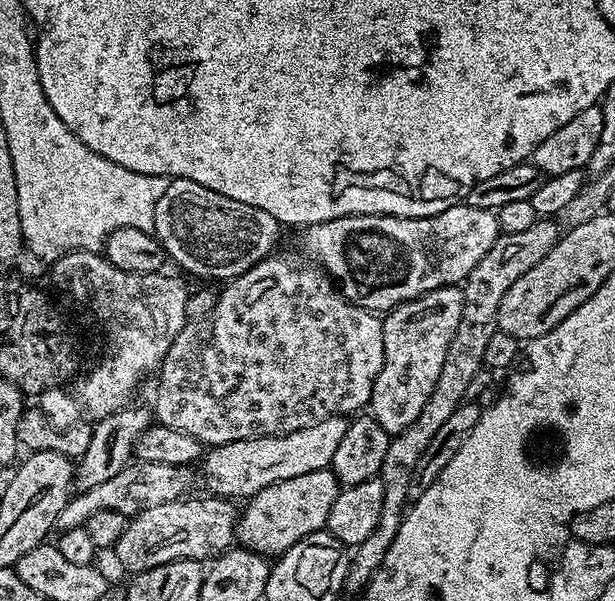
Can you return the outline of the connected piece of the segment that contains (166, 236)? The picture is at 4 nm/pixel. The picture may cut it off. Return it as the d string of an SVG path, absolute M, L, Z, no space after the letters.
M169 179L166 194L158 198L158 206L154 210L155 237L160 241L165 253L176 264L185 268L189 277L205 276L208 280L227 282L237 276L246 274L260 260L269 259L276 235L282 232L282 226L266 210L258 210L258 206L246 206L246 202L234 202L234 198L226 198L226 194L218 194L206 186L198 186L198 182Z

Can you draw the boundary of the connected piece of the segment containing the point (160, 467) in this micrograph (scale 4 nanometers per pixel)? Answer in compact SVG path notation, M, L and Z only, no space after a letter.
M141 458L135 462L129 462L114 478L107 482L98 482L85 492L76 492L66 502L62 514L58 514L56 528L65 530L74 527L85 527L87 519L98 511L117 511L119 514L131 518L146 510L150 506L165 504L171 500L179 500L185 495L188 488L187 467L164 464L162 461L144 461Z

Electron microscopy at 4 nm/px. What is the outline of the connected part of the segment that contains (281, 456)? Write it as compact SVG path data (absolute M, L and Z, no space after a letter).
M343 415L326 416L315 424L293 432L282 432L275 436L251 436L245 440L209 447L202 460L204 476L208 479L207 491L225 498L247 498L274 482L328 468L348 425L349 421Z

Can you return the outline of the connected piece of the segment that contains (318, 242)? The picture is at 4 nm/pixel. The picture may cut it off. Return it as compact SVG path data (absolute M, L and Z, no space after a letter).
M457 202L450 205L446 210L442 210L433 216L339 216L333 220L322 221L320 224L311 225L307 229L308 232L304 236L304 240L308 243L308 252L316 259L315 263L328 273L329 277L338 285L340 295L347 298L351 304L357 304L360 308L364 308L367 312L377 314L387 314L399 304L405 304L407 300L418 298L422 294L426 294L430 290L438 290L444 288L448 284L459 285L468 279L470 270L474 270L474 266L478 266L478 262L488 253L490 246L494 246L496 237L501 235L500 223L496 221L496 213L490 207L475 208L469 202Z

